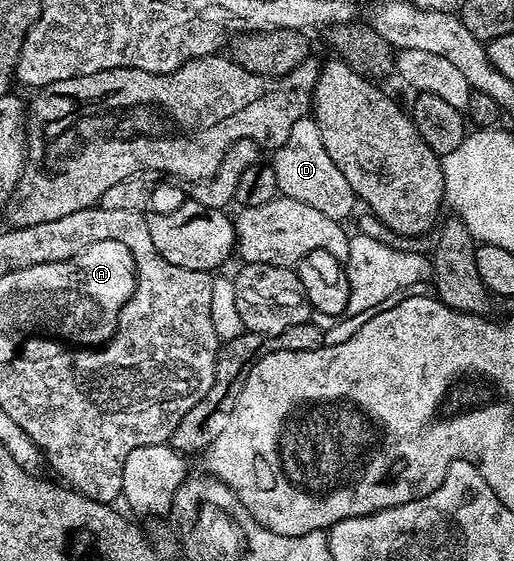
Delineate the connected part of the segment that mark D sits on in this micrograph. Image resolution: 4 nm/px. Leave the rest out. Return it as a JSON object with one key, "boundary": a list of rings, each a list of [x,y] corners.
{"boundary":[[[309,116],[298,120],[294,128],[290,128],[290,136],[286,136],[286,144],[282,144],[271,155],[270,164],[274,174],[278,176],[280,194],[290,200],[302,200],[302,204],[310,204],[317,212],[323,212],[337,220],[345,220],[358,206],[355,192],[346,184],[346,176],[338,172],[338,164],[330,160],[326,153],[326,144],[322,144],[322,132],[318,132],[315,118]]]}

